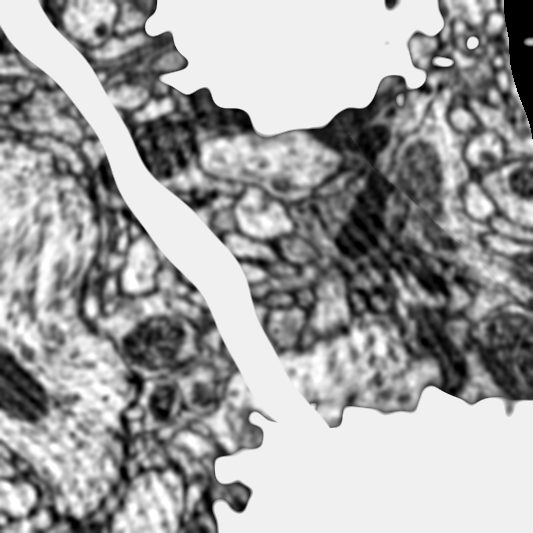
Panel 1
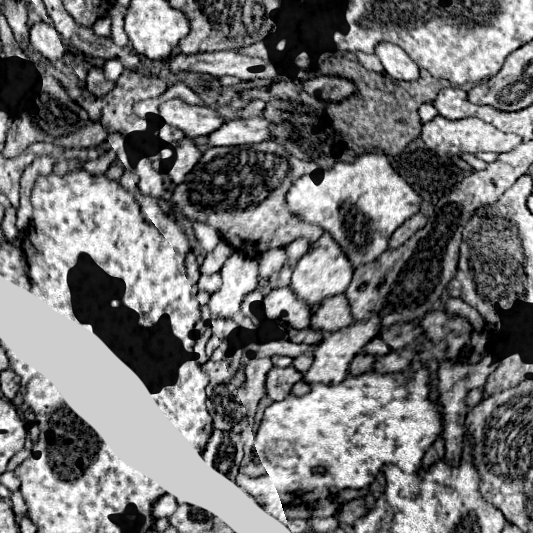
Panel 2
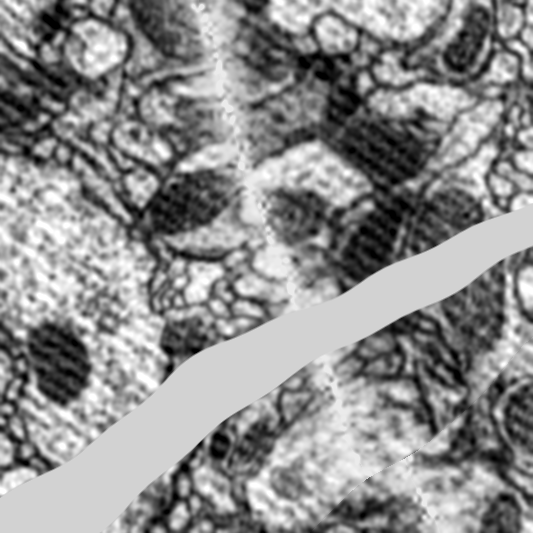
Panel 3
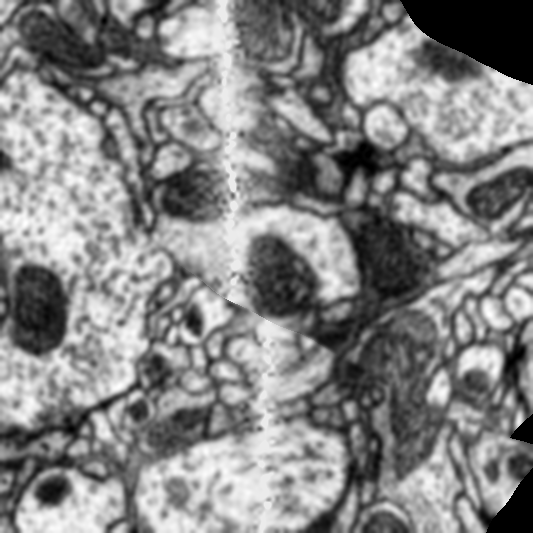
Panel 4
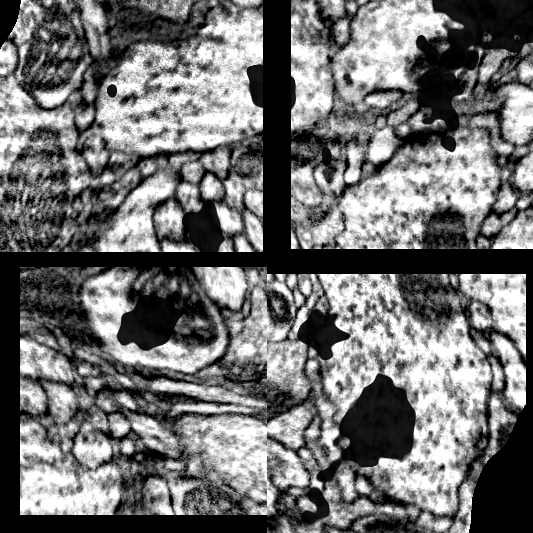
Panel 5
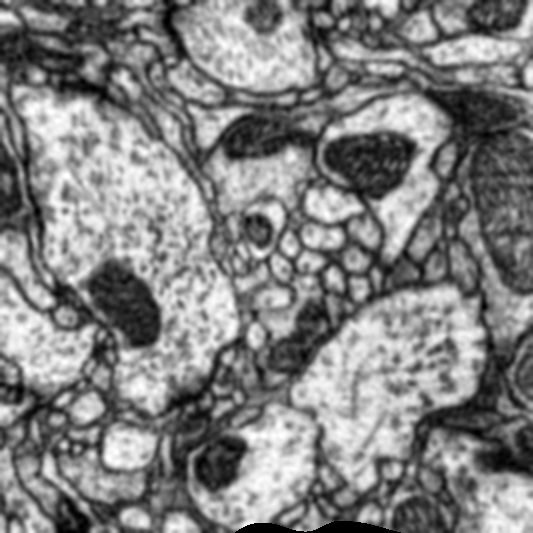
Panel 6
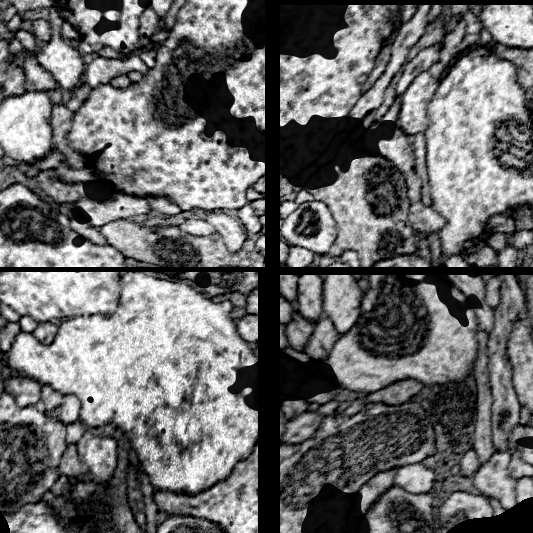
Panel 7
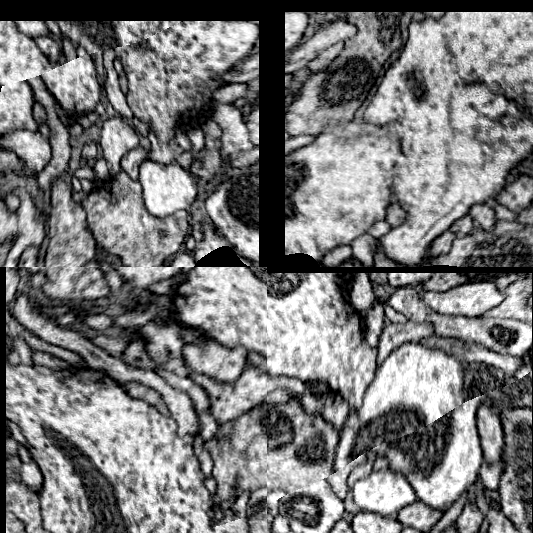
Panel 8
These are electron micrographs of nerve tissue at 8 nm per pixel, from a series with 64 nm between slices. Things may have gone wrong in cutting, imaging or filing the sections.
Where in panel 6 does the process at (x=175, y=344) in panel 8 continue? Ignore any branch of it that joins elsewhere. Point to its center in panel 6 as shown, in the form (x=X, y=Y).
(x=157, y=72)

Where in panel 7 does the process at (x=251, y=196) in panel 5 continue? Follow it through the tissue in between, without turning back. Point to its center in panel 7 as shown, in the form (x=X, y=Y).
(x=233, y=234)

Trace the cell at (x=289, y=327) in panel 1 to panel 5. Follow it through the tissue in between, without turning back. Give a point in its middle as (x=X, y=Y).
(x=216, y=161)

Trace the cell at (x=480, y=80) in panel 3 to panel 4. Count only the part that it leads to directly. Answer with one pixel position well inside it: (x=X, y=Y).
(x=532, y=221)

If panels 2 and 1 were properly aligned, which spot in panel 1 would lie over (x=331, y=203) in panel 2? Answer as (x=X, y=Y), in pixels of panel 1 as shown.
(x=243, y=161)

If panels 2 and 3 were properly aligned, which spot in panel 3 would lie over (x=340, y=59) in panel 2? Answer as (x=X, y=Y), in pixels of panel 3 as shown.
(x=274, y=49)

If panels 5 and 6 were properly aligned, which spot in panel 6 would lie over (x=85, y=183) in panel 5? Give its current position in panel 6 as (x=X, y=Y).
(x=464, y=233)

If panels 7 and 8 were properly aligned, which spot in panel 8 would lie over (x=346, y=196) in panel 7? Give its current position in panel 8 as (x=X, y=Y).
(x=260, y=464)

